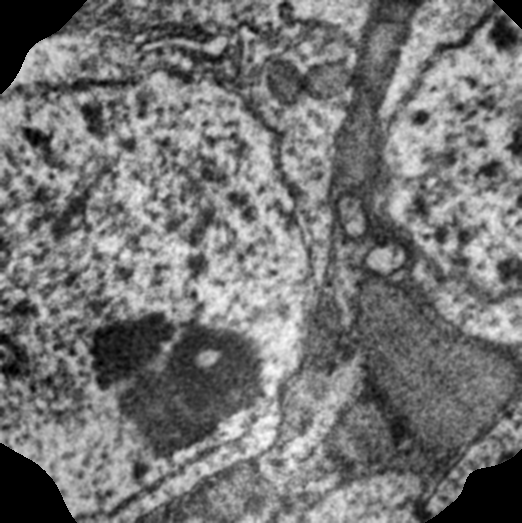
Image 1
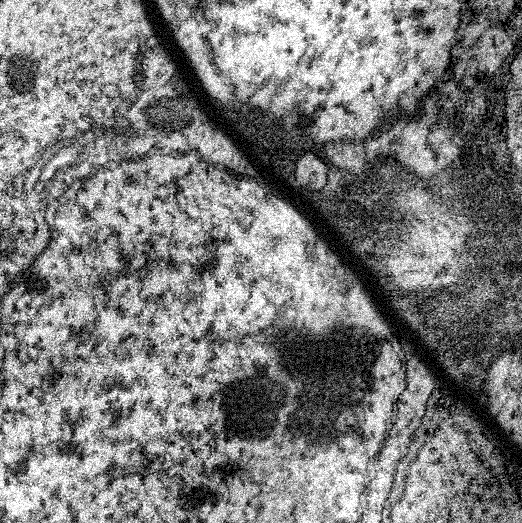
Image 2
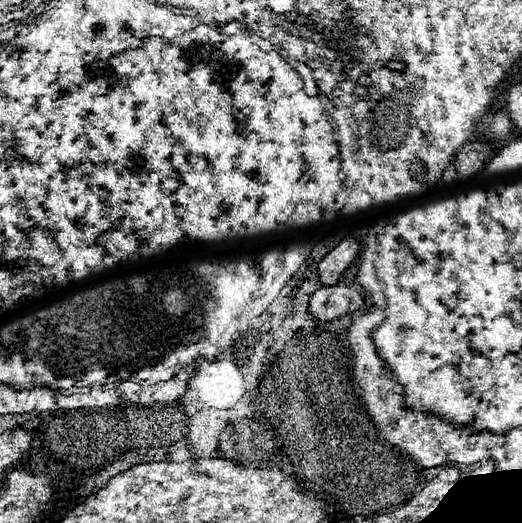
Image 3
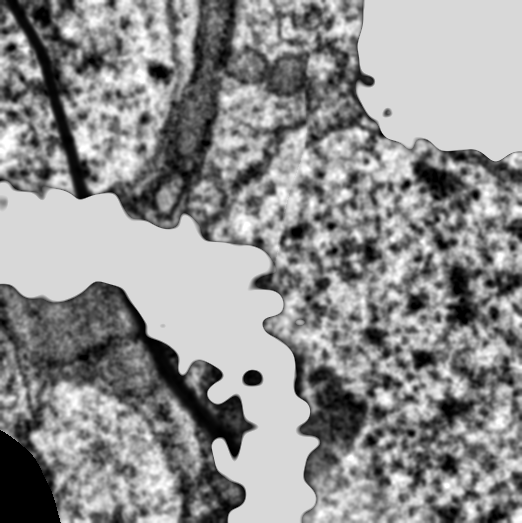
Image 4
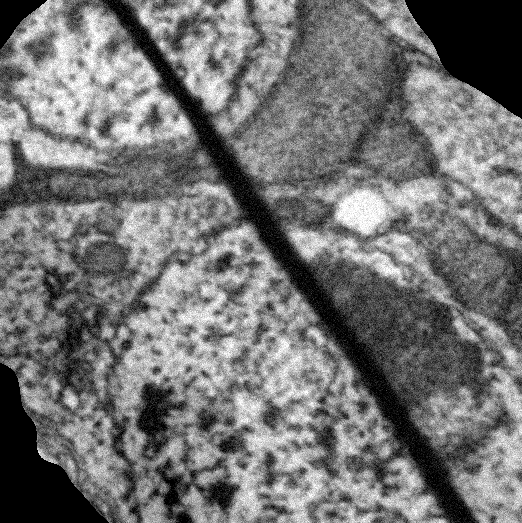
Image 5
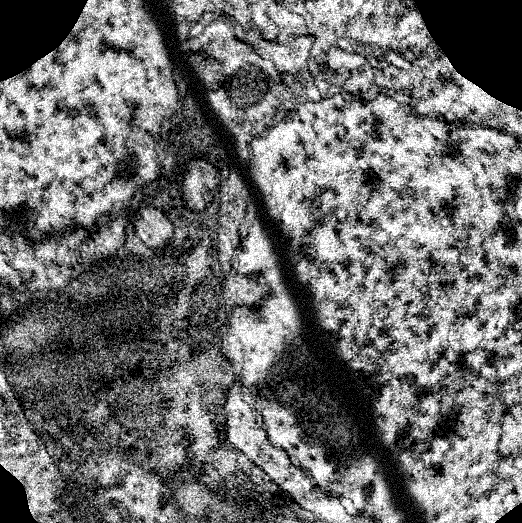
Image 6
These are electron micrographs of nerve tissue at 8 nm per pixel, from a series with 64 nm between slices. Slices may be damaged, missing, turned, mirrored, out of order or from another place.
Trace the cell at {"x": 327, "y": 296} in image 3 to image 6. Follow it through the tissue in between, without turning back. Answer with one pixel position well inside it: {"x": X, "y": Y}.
{"x": 152, "y": 227}

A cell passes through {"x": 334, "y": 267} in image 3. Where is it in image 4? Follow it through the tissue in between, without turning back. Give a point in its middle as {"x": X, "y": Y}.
{"x": 165, "y": 200}

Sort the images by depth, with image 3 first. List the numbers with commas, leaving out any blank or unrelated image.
3, 5, 4, 1, 6, 2

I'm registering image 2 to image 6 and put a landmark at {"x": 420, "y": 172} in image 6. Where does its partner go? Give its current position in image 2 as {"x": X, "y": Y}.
{"x": 85, "y": 282}

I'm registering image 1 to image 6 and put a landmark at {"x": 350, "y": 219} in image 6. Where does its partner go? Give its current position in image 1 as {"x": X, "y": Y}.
{"x": 175, "y": 187}

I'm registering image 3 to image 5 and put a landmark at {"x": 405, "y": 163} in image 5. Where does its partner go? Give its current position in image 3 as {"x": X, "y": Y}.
{"x": 235, "y": 441}

